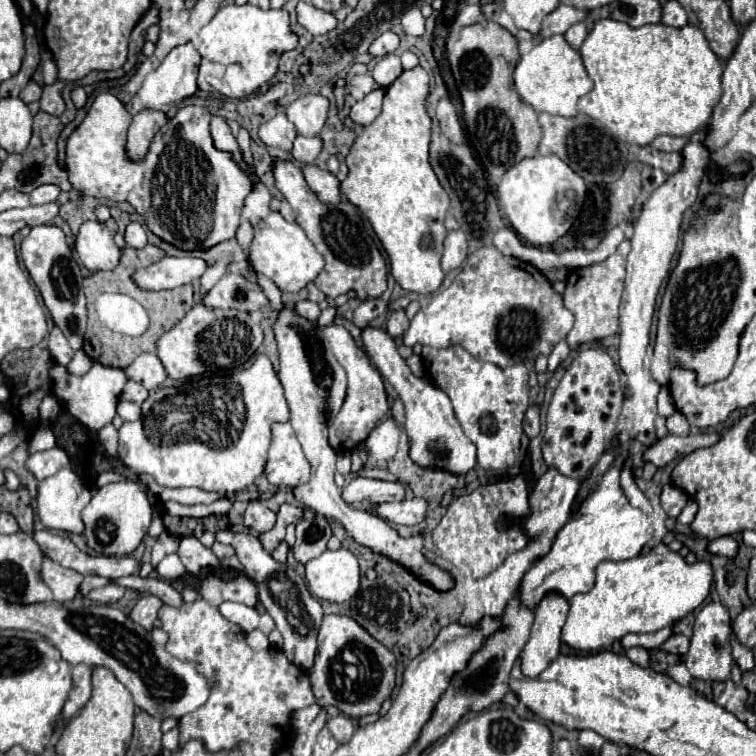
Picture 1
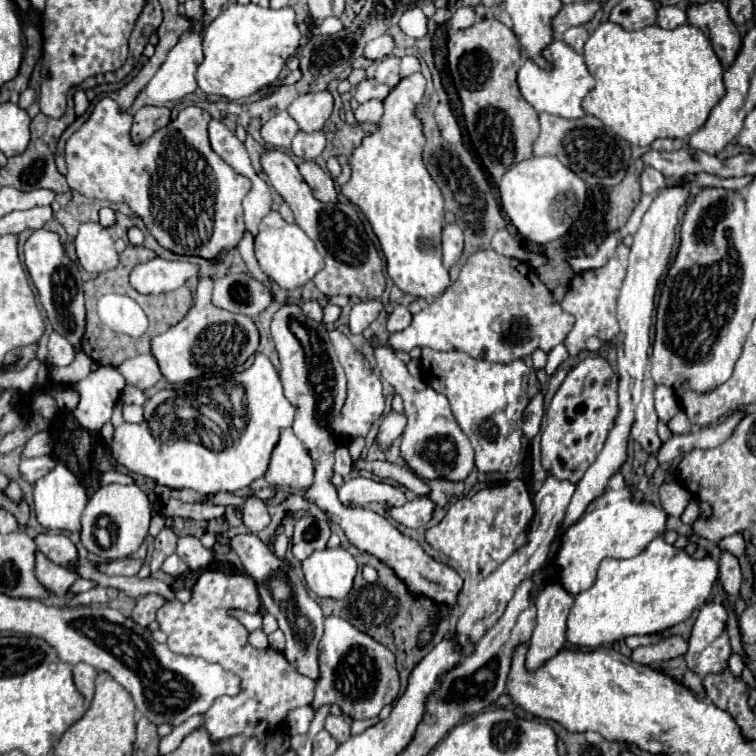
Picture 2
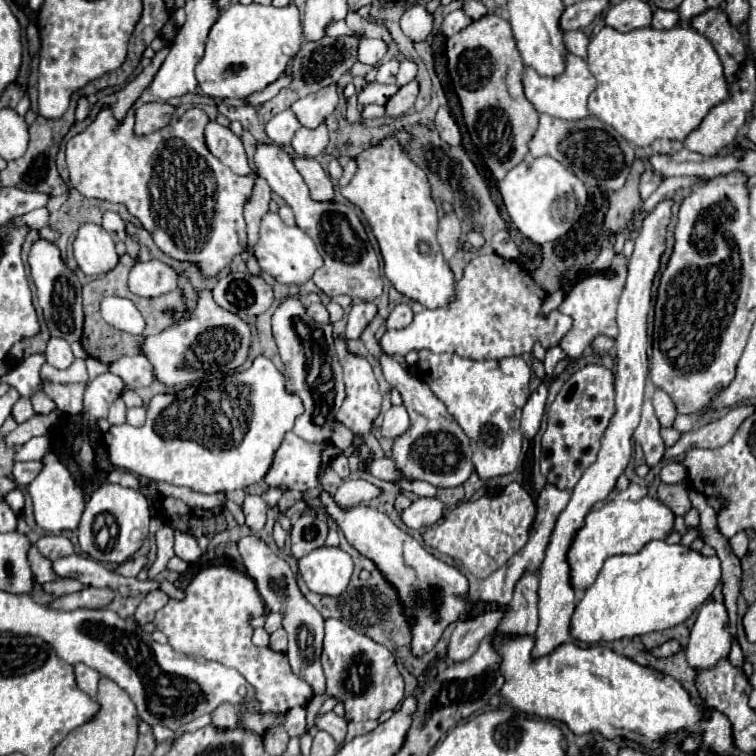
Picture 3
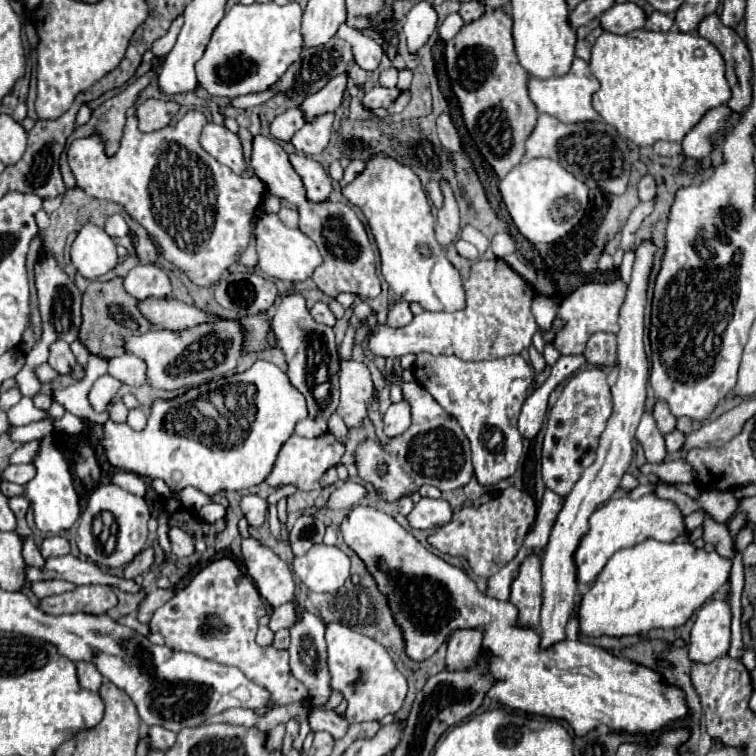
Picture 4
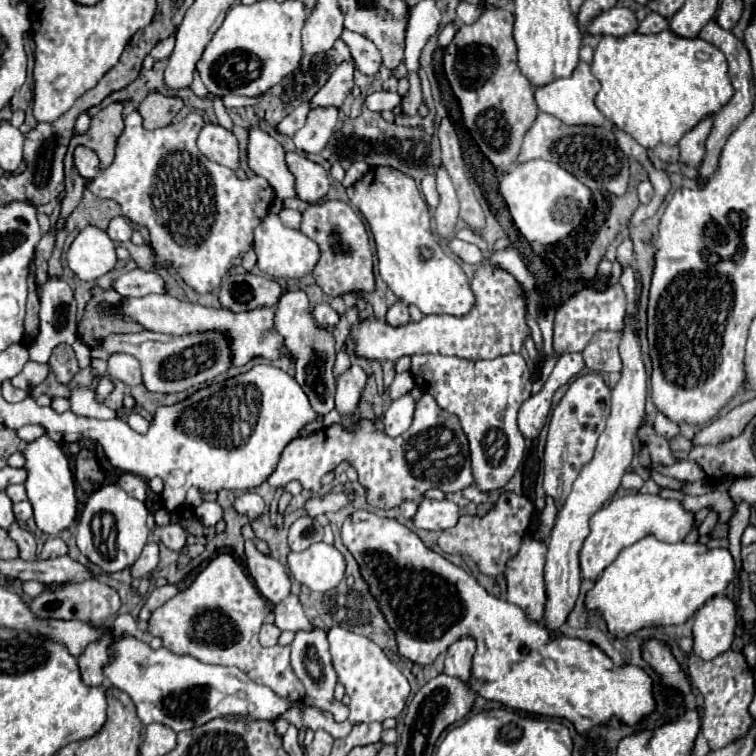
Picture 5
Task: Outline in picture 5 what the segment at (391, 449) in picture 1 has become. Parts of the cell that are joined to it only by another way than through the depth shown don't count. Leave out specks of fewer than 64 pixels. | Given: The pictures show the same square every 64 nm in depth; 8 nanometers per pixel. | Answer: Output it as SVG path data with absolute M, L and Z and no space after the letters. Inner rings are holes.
M414 388L402 398L392 400L390 408L384 412L384 430L388 436L400 436L410 428L412 416L414 416L414 404L420 396L422 396L422 390Z

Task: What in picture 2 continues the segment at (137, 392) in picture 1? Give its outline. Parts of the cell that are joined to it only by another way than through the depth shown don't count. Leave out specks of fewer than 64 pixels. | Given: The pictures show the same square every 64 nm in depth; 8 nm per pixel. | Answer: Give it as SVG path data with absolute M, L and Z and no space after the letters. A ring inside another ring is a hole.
M126 386L126 388L122 390L122 396L120 396L120 400L122 400L124 404L142 404L146 398L144 398L144 392L142 392L140 388ZM138 398L140 398L140 400L138 400Z

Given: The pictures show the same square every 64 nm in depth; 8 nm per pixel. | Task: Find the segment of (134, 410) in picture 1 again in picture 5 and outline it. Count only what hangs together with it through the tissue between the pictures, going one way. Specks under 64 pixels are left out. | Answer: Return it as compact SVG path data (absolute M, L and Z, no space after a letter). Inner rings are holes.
M130 413L127 423L133 430L141 434L145 434L149 428L149 422L138 413Z

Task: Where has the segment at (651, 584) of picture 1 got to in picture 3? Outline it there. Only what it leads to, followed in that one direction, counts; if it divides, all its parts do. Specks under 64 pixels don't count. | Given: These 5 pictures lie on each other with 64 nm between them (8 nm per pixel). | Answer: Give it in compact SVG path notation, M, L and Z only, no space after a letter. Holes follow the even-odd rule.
M664 540L648 542L634 556L610 556L574 610L570 636L576 642L598 644L674 628L710 598L720 574L718 556L702 556L682 544L670 546Z

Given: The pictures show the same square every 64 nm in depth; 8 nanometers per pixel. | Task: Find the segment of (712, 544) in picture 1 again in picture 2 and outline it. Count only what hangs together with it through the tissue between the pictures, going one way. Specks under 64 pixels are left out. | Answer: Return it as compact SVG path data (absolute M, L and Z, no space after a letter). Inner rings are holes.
M734 534L734 536L726 536L718 542L718 548L722 552L730 552L734 556L740 556L744 552L744 538L742 534Z

